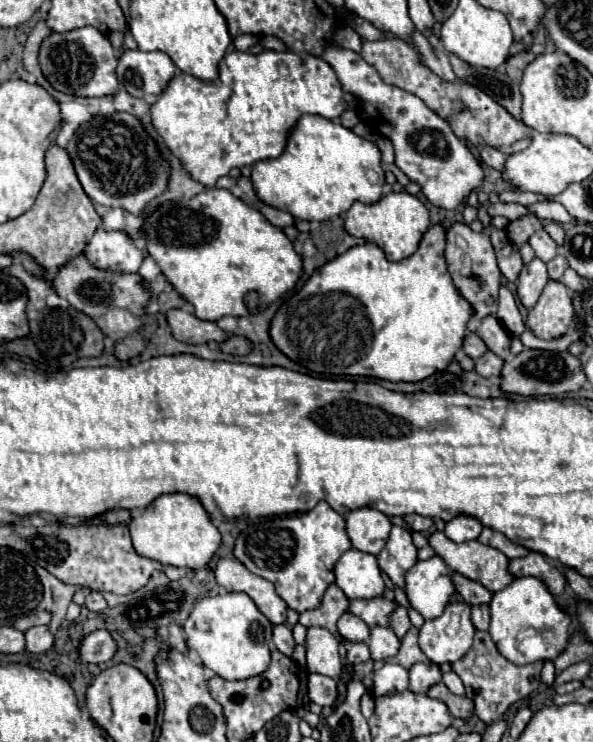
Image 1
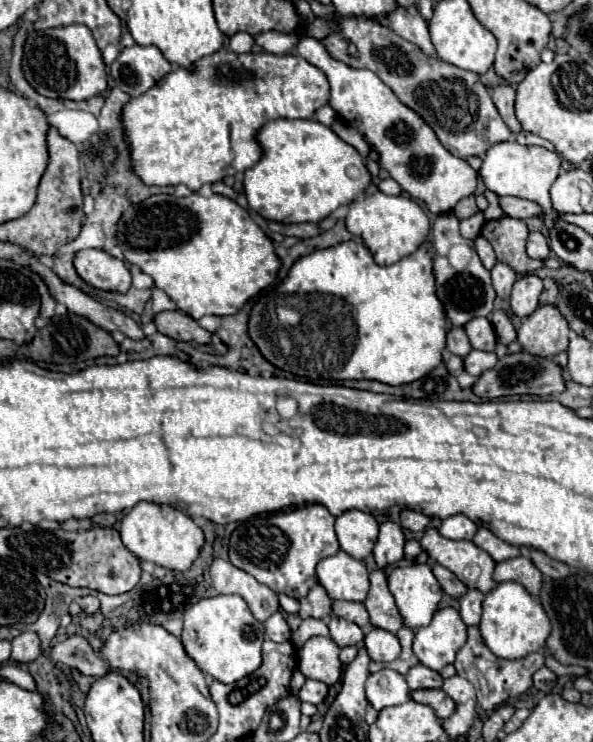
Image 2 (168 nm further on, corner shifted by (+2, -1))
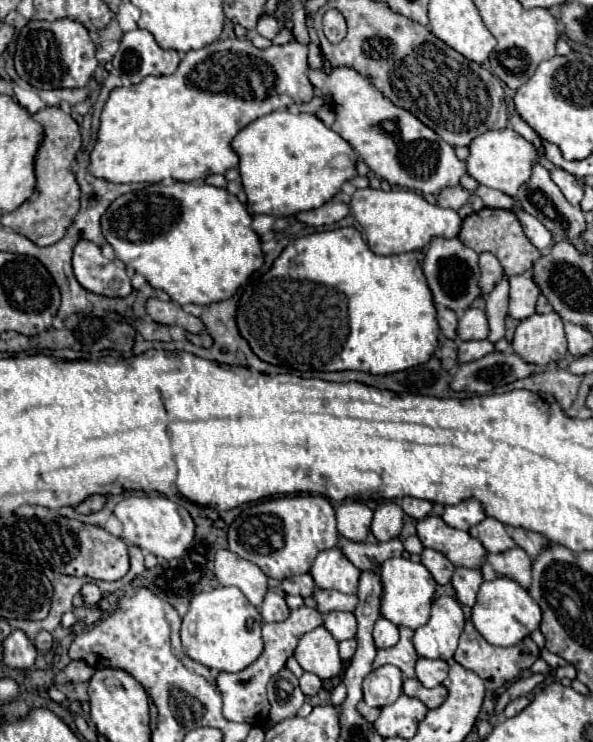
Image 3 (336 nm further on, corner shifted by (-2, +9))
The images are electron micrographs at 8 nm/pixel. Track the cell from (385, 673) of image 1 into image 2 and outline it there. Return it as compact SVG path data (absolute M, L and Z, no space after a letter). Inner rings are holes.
M382 668L368 676L366 680L366 696L368 702L382 710L386 706L398 706L410 700L410 688L402 674L390 668Z

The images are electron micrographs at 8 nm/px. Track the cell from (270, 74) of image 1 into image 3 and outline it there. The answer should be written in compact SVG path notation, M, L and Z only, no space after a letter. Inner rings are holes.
M228 38L228 40L216 40L200 50L190 50L180 66L176 68L174 74L170 76L162 76L162 78L154 78L154 76L148 76L146 80L138 82L138 84L132 84L132 86L120 86L120 88L114 88L102 108L102 114L100 114L100 128L98 128L98 138L90 150L90 162L88 162L88 172L96 178L102 178L102 180L110 180L114 184L134 184L134 182L148 182L148 184L154 184L154 182L162 182L166 178L174 178L174 180L180 180L180 182L192 182L192 180L204 180L206 176L210 174L224 174L228 168L234 168L238 164L238 156L236 152L230 148L230 140L244 128L248 126L252 120L264 116L264 114L270 114L274 110L284 110L288 104L302 104L302 102L310 102L312 96L314 96L314 86L310 84L310 80L306 78L306 70L308 70L308 46L306 44L300 44L296 40L284 44L284 46L270 46L266 50L258 50L250 40L240 40L240 38Z

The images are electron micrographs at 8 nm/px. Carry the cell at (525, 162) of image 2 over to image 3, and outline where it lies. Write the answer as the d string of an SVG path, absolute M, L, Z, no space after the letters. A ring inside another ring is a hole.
M512 128L490 130L490 132L484 132L482 136L476 136L470 142L468 152L470 152L466 158L468 174L478 184L500 190L508 196L516 196L518 188L530 178L532 164L538 160L538 150L530 142L526 142L518 132L514 132Z

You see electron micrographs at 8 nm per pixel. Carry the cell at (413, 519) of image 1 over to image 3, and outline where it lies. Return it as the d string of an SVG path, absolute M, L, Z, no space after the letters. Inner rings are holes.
M406 496L406 498L402 498L400 500L400 506L402 506L402 510L408 514L408 516L412 516L412 518L426 518L428 514L430 514L430 510L432 510L432 502L428 502L428 500L420 500L420 498L412 498L412 496Z

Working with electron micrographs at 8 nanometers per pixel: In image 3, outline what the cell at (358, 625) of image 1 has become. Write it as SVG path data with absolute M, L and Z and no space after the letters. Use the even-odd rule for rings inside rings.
M328 612L324 616L324 626L338 642L356 636L356 620L352 612Z

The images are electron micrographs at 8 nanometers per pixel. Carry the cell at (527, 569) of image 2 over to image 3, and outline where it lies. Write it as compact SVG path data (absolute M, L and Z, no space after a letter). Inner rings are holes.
M514 546L500 554L486 554L486 560L484 560L480 572L482 572L484 580L494 580L494 578L506 576L506 578L518 582L522 588L528 588L530 580L532 580L530 564L532 564L532 558L526 552L522 552L522 548Z

